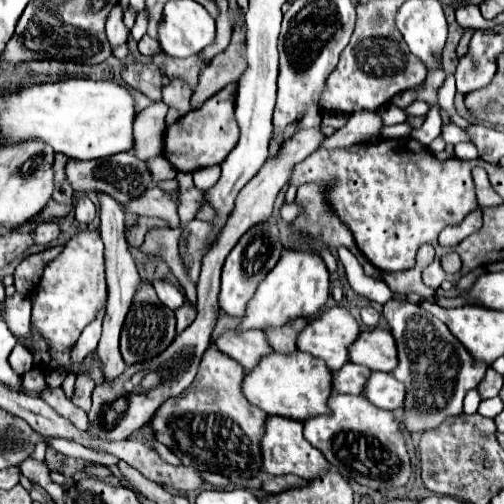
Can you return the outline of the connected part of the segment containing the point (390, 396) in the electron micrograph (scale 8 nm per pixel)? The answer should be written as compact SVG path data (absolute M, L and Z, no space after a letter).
M376 371L376 373L372 373L372 377L366 383L364 397L380 409L396 411L396 409L404 407L406 389L400 381L396 381L394 375Z

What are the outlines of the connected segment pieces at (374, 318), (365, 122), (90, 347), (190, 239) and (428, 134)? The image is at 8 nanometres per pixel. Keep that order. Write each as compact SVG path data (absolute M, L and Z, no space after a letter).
M368 305L368 307L362 309L362 323L364 323L366 327L370 327L370 329L376 327L376 325L378 325L378 319L380 319L380 315L378 315L378 311L376 311L374 307Z
M362 111L358 115L352 115L342 129L338 129L322 143L322 147L350 147L352 143L362 143L372 137L378 139L382 127L384 123L378 113Z
M100 311L100 315L98 315L98 319L92 323L92 325L88 325L84 331L82 331L82 335L80 335L80 339L76 341L76 345L74 345L74 349L72 349L72 369L78 365L78 363L82 363L82 359L90 353L90 351L94 351L96 349L96 345L98 345L98 339L100 339L100 329L102 329L102 317L104 317L104 311Z
M190 221L180 237L180 259L184 267L188 267L190 281L196 285L202 263L202 247L210 235L210 223L206 221Z
M432 107L426 115L423 125L412 130L411 135L413 139L420 141L423 145L428 146L441 133L442 119L438 115L438 109Z

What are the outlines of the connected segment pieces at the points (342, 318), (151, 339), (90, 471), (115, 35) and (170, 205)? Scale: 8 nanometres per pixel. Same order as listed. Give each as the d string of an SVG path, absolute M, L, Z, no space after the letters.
M332 307L310 321L298 335L298 349L324 359L332 373L340 371L348 359L348 347L358 339L360 327L356 319L342 307Z
M144 279L142 285L138 287L134 295L134 303L130 307L130 313L126 317L126 323L122 327L122 337L120 337L120 351L124 357L126 365L134 363L144 363L166 351L166 347L174 341L176 337L176 319L174 311L168 309L156 295L154 287Z
M86 465L84 471L86 471L88 477L96 477L96 479L106 479L106 477L112 475L112 471L104 465Z
M116 3L114 9L110 11L108 21L106 21L106 35L108 35L108 41L110 41L112 45L126 43L126 39L128 39L128 35L130 35L128 27L126 27L124 21L122 21L122 15L124 15L124 11L122 11L120 3Z
M150 187L150 191L146 191L146 195L142 195L142 199L134 199L134 203L130 203L130 207L126 207L126 215L158 217L158 219L166 221L168 227L176 229L180 223L176 207L178 205L176 205L176 199L172 193L166 193L160 187Z

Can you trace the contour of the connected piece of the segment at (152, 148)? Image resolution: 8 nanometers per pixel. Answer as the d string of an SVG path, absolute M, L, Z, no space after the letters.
M152 103L144 111L136 115L134 121L134 153L148 161L152 157L162 155L162 135L164 135L164 117L168 113L168 107L160 103Z

